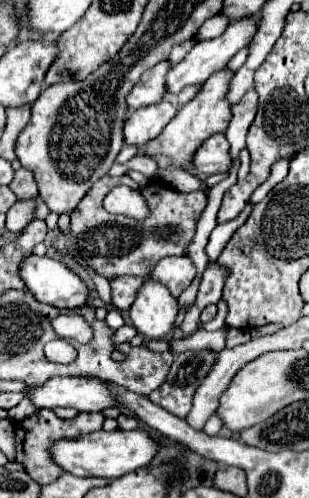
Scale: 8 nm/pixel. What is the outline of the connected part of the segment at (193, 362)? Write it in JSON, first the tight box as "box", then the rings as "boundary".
{"box":[149,351,217,417],"boundary":[[[185,351],[175,355],[169,377],[161,389],[155,389],[149,395],[149,399],[163,409],[169,409],[173,415],[185,417],[191,409],[195,389],[213,367],[215,357],[217,355],[211,351]]]}

